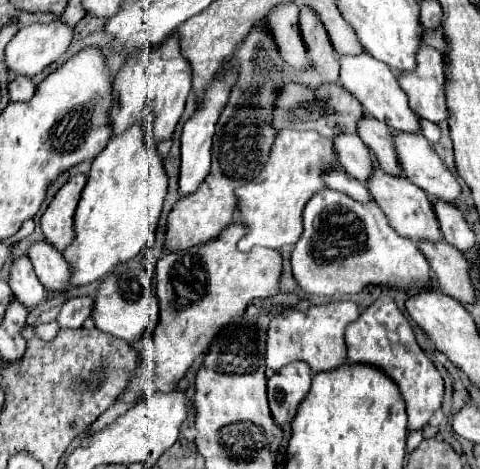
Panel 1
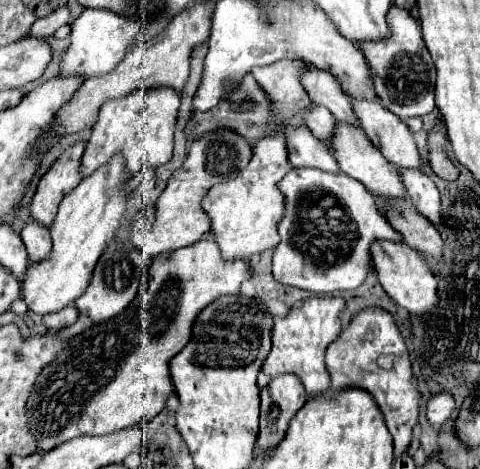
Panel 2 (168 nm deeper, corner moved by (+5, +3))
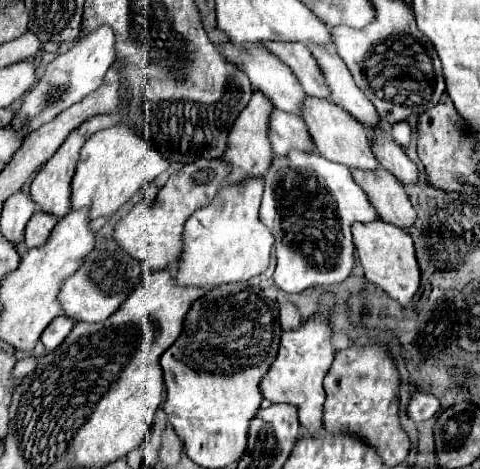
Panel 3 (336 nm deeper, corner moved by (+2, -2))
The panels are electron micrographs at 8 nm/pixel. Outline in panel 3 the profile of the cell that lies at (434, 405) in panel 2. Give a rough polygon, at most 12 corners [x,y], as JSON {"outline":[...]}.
{"outline":[[415,394],[407,414],[425,422],[441,412],[441,402],[433,394]]}

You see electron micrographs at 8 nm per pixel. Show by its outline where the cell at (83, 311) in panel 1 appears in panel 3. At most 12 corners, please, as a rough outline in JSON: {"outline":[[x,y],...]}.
{"outline":[[57,316],[43,332],[45,352],[53,352],[73,330],[75,320]]}

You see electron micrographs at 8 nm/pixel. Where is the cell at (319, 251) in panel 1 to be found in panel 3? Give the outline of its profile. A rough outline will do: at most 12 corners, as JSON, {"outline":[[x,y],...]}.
{"outline":[[275,156],[261,220],[287,294],[345,282],[353,224],[379,220],[351,170]]}

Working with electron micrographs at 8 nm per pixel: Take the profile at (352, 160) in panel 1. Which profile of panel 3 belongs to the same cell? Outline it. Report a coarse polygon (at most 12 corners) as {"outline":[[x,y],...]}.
{"outline":[[265,48],[223,54],[243,68],[253,90],[275,108],[303,116],[307,94],[291,68]]}

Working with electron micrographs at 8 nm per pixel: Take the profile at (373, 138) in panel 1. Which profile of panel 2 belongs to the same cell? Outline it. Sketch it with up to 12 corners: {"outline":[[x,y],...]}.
{"outline":[[304,71],[304,91],[344,123],[356,123],[350,99],[330,71]]}

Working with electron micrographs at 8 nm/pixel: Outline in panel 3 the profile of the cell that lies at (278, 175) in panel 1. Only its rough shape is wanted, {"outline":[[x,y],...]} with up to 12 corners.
{"outline":[[265,180],[219,188],[185,224],[183,286],[265,272]]}

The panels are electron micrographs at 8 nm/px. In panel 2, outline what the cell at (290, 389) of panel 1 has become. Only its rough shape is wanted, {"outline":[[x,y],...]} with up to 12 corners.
{"outline":[[280,375],[260,391],[256,453],[284,439],[304,407],[296,375]]}

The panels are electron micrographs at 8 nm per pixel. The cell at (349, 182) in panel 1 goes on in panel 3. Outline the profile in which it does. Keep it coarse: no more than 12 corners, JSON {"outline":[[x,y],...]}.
{"outline":[[275,110],[269,124],[277,156],[317,152],[299,116]]}

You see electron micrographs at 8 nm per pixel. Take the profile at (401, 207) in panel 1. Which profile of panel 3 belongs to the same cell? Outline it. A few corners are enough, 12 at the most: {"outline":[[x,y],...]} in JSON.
{"outline":[[309,96],[303,120],[317,152],[381,168],[369,132],[331,100]]}

